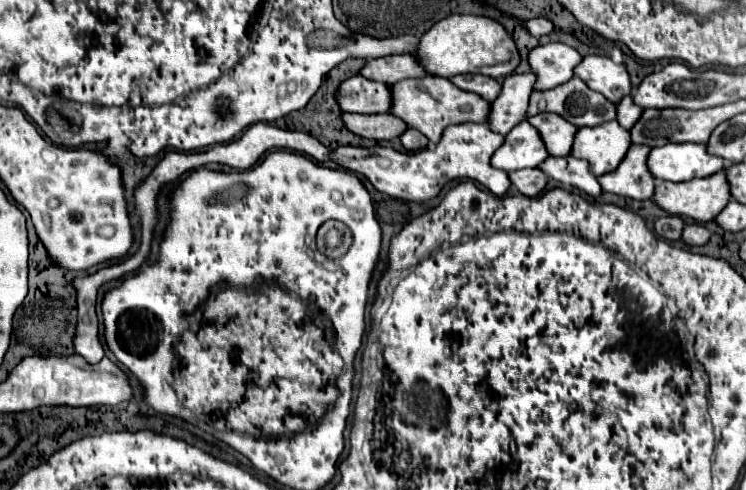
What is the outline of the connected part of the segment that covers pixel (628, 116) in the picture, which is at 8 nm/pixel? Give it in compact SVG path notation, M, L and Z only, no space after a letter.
M629 95L623 97L623 99L617 103L617 121L619 121L619 125L621 125L623 129L631 129L633 123L639 119L641 113L643 113L643 109L637 107Z

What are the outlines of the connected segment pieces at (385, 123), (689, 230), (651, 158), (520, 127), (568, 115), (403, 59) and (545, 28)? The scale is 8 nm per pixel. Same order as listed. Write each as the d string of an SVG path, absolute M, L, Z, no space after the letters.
M343 113L343 125L365 139L377 139L377 141L389 141L399 137L407 129L407 125L393 117L391 113L383 115L359 115L359 113Z
M687 223L681 239L687 245L705 245L709 241L709 231L699 223Z
M667 143L647 155L647 169L655 179L683 183L695 177L707 177L723 169L723 159L707 153L699 143Z
M523 121L507 133L503 145L491 157L491 165L509 173L517 169L537 167L543 159L547 159L547 151L539 139L537 129L531 129L531 125Z
M573 77L567 83L561 83L559 87L553 87L549 91L533 91L531 99L529 99L529 107L527 107L527 117L533 117L537 113L557 113L563 119L567 119L569 123L573 123L575 127L593 127L593 125L601 125L605 121L615 119L615 105L611 101L607 101L603 95L599 95L597 91L591 91L581 79Z
M403 53L403 55L387 55L387 57L369 59L365 67L359 71L359 75L371 81L393 85L407 77L425 77L427 73L421 69L417 59Z
M527 19L523 21L523 27L527 29L527 33L531 33L536 38L549 35L553 31L553 25L547 19Z

